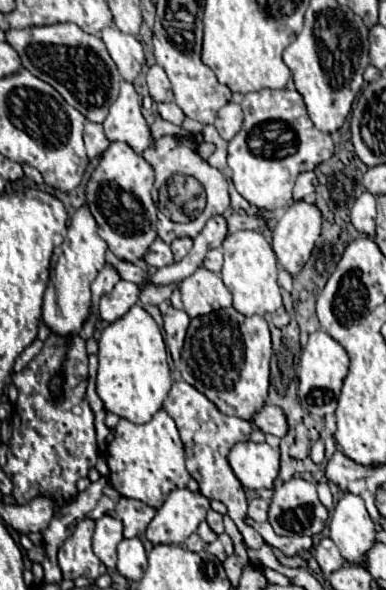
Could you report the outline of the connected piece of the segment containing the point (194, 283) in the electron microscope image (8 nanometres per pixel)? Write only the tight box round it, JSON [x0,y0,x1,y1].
[181,266,233,318]

